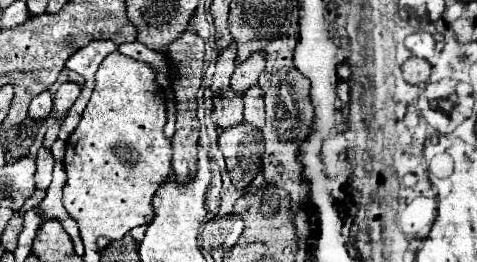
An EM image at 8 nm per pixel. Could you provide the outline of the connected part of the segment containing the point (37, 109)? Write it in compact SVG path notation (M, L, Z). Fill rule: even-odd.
M46 90L46 92L38 94L36 98L32 98L30 108L28 108L28 116L30 116L30 118L40 118L40 120L44 120L44 118L50 114L50 110L52 110L52 96L50 96L50 92Z

